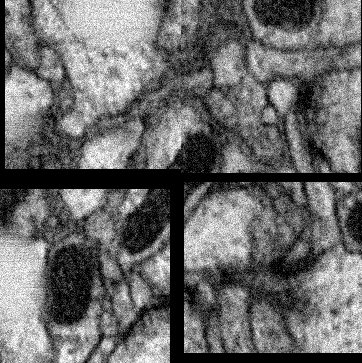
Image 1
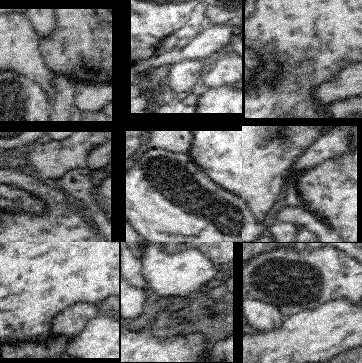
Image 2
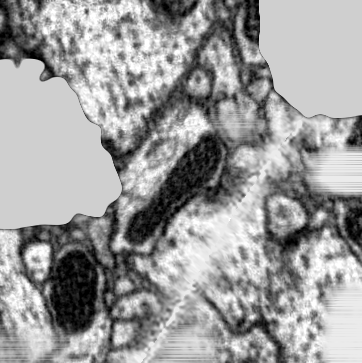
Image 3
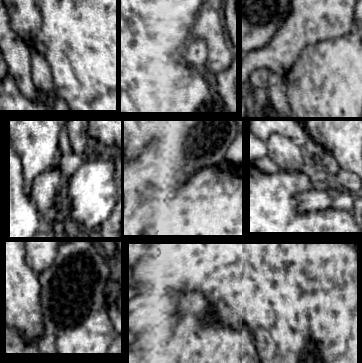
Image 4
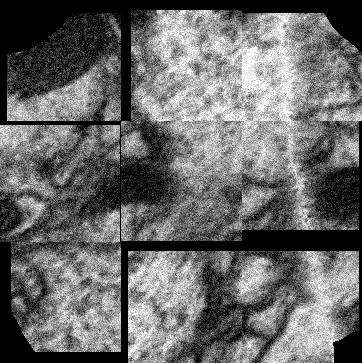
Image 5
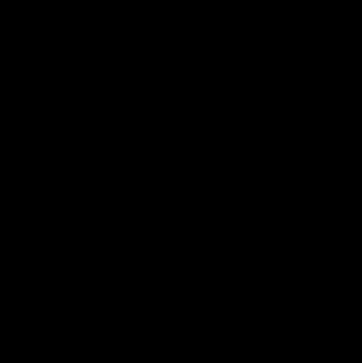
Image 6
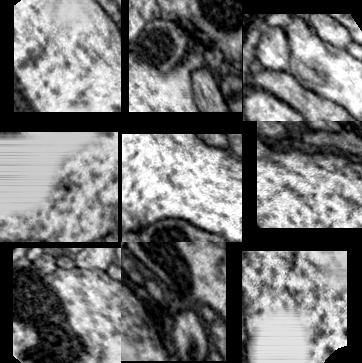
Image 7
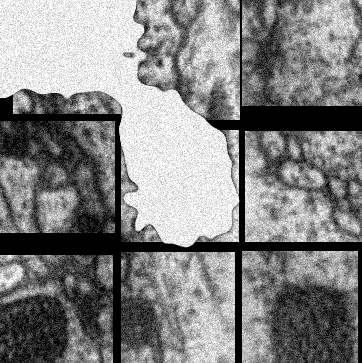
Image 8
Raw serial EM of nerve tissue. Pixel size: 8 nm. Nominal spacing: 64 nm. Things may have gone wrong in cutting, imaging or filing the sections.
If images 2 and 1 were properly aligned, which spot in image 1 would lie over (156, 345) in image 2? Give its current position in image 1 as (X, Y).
(24, 148)

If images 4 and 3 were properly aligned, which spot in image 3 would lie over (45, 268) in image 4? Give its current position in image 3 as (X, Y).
(43, 280)

